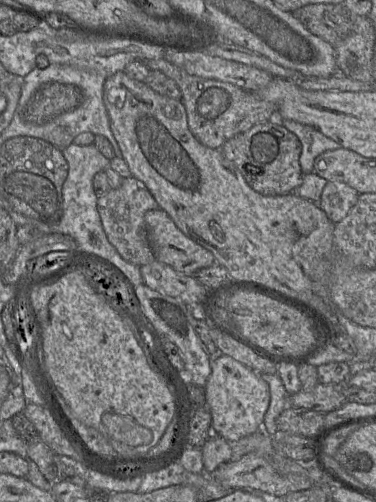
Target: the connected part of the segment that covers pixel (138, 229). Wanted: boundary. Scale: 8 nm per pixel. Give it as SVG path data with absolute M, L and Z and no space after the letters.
M133 176L123 178L120 187L98 196L97 211L104 232L110 244L125 261L140 267L155 261L147 237L144 215L147 211L158 208L158 203L145 185Z

